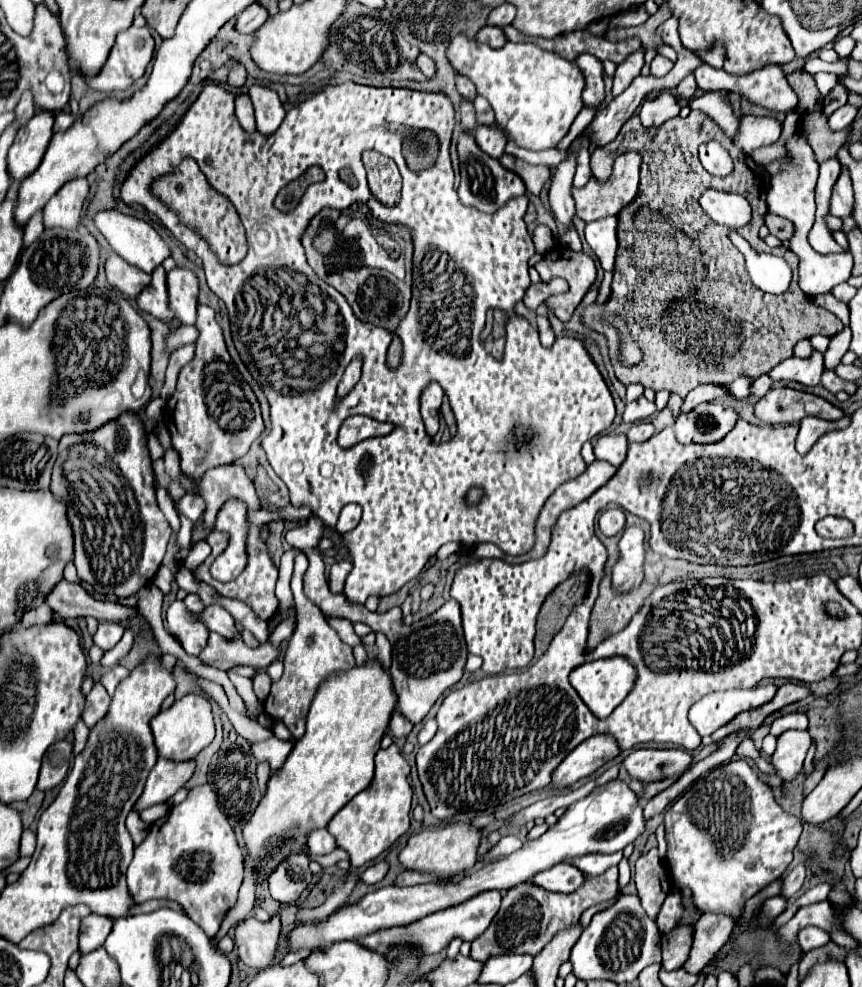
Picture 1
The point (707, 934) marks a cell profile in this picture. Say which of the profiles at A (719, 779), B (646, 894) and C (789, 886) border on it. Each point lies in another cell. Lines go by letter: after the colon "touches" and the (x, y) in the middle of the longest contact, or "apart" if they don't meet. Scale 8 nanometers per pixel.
A: touches (720, 914)
B: apart
C: apart

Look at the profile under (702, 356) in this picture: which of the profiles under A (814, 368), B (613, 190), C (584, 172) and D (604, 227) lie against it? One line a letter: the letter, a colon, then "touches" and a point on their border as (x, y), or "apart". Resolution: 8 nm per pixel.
A: touches (780, 361)
B: touches (639, 177)
C: touches (589, 165)
D: touches (616, 243)

